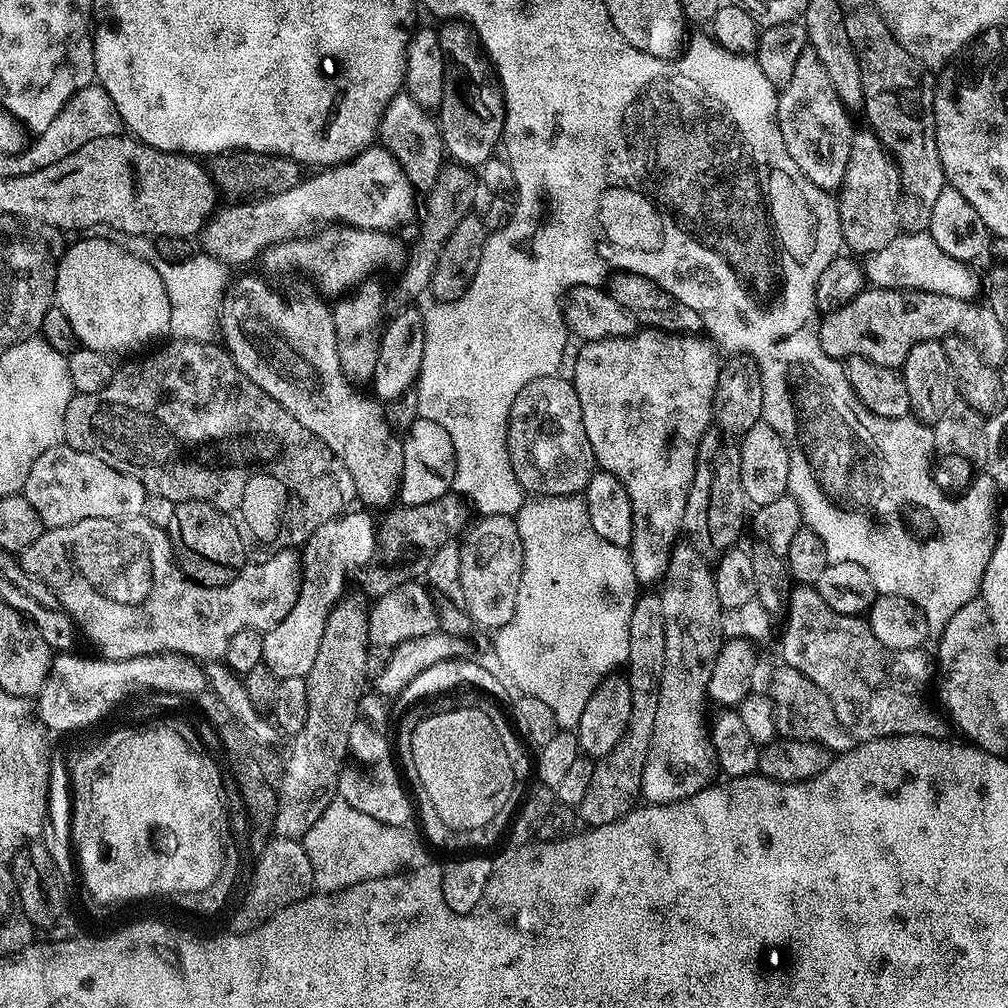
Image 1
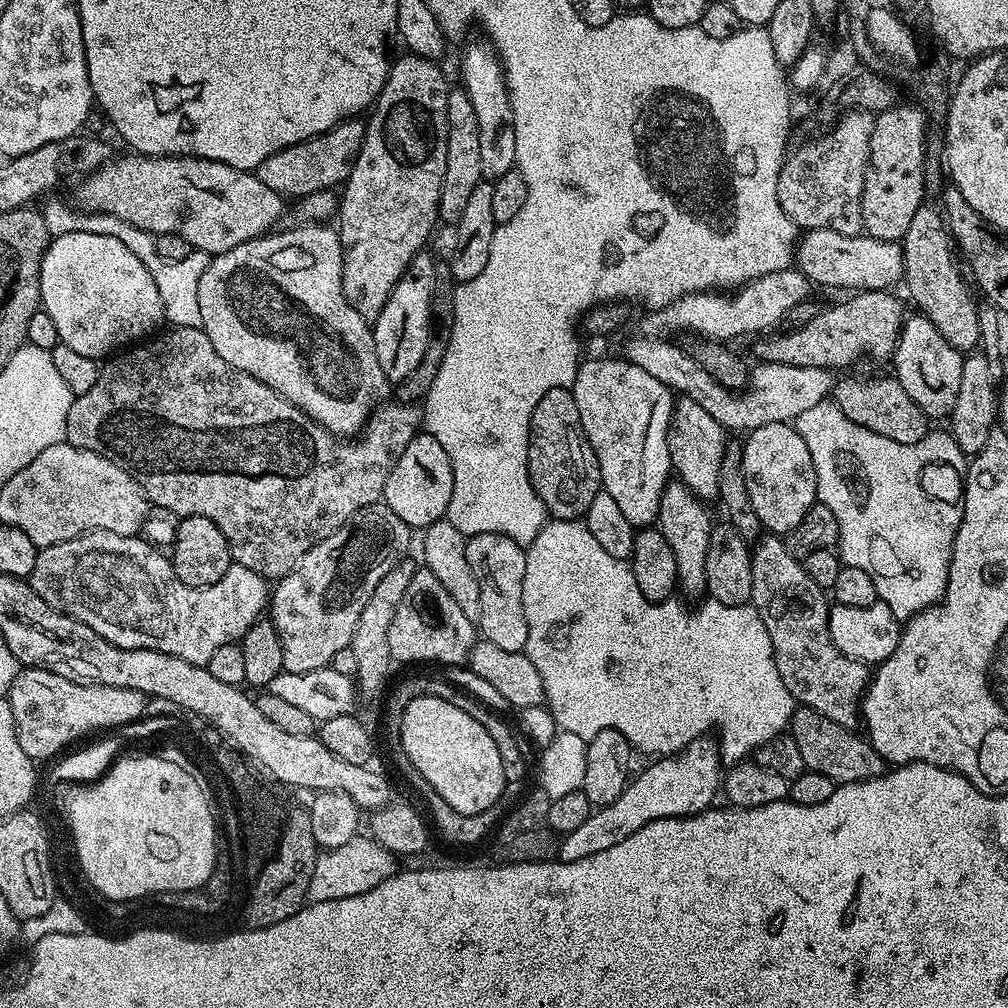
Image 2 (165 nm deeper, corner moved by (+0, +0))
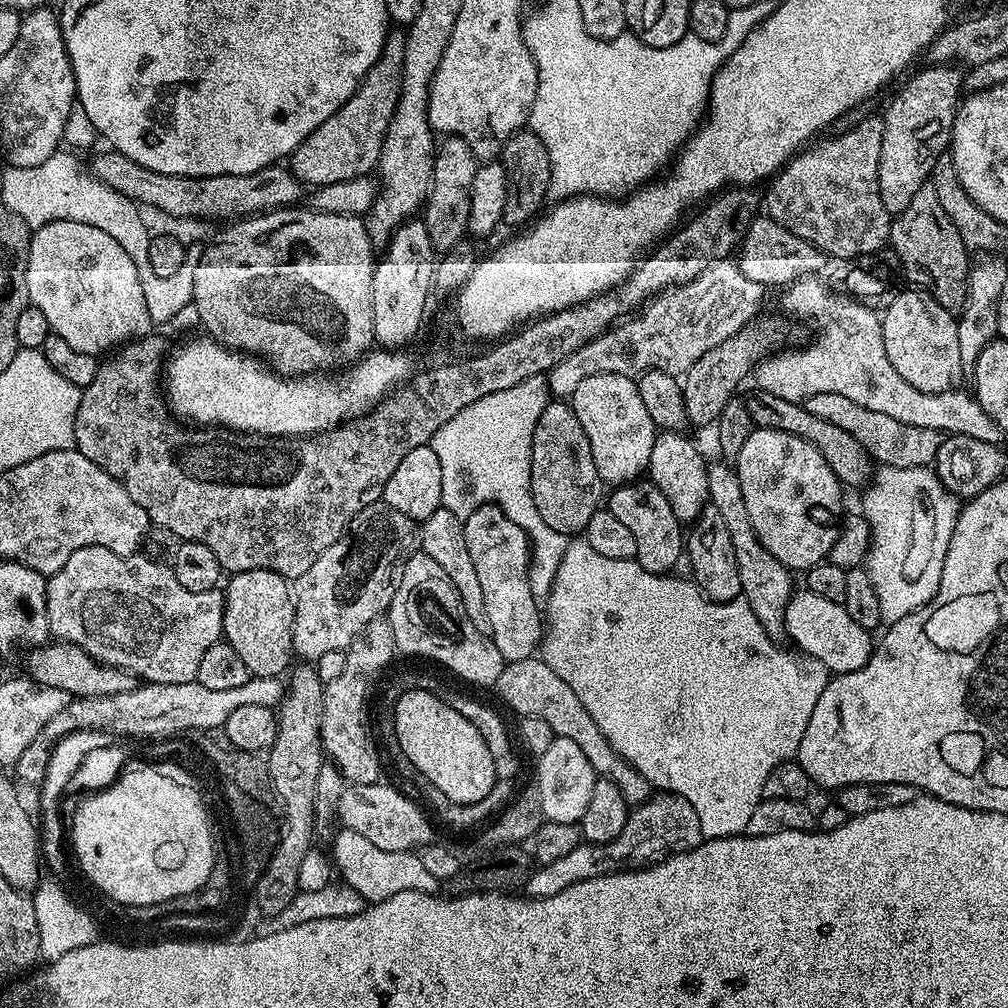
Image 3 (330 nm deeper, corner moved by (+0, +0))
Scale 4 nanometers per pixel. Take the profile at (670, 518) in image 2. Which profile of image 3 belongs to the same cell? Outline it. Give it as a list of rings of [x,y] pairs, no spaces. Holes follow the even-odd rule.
[[[664,430],[657,435],[654,450],[650,450],[646,476],[654,486],[658,486],[658,490],[662,490],[666,502],[670,502],[670,510],[674,510],[681,525],[691,525],[692,521],[699,518],[700,512],[709,507],[708,466],[709,461],[704,460],[688,434]]]

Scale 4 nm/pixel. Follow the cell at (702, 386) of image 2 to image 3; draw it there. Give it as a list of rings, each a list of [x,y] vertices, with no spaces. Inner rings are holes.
[[[813,274],[793,281],[783,289],[784,297],[780,300],[781,306],[785,308],[781,309],[789,317],[813,316],[816,319],[816,324],[820,327],[816,332],[816,341],[806,345],[805,348],[793,347],[779,354],[769,354],[760,361],[758,387],[762,390],[770,390],[770,394],[778,394],[778,398],[797,402],[803,402],[814,394],[843,394],[845,398],[858,402],[858,406],[866,406],[866,410],[878,410],[878,414],[890,414],[890,418],[898,418],[898,422],[906,422],[908,426],[926,426],[926,430],[954,436],[969,436],[991,444],[1000,444],[1005,439],[1006,433],[1000,429],[998,422],[994,422],[994,418],[990,418],[990,414],[986,414],[986,410],[982,410],[982,406],[971,391],[926,394],[922,390],[914,390],[914,386],[910,386],[910,382],[906,382],[906,378],[902,378],[902,374],[898,374],[898,370],[890,366],[890,358],[886,358],[886,342],[882,338],[881,317],[877,309],[868,308],[860,301],[844,295],[831,283],[823,284],[820,278],[819,275]]]

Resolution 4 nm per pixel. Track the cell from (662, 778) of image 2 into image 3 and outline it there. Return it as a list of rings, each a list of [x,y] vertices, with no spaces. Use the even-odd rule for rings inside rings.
[[[660,792],[649,796],[645,804],[637,804],[629,811],[626,826],[622,826],[622,834],[618,834],[614,842],[603,846],[581,842],[574,850],[570,850],[570,854],[566,854],[566,858],[539,865],[524,883],[523,891],[529,896],[558,894],[566,890],[566,886],[574,886],[574,882],[606,876],[610,872],[646,868],[675,852],[689,852],[700,843],[700,823],[698,814],[694,814],[694,806],[673,792]]]

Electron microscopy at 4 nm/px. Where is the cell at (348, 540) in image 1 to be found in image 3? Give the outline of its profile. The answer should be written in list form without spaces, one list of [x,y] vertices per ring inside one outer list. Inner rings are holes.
[[[383,502],[366,506],[348,523],[338,542],[294,581],[293,653],[301,661],[315,662],[330,650],[342,652],[350,647],[370,622],[387,613],[398,582],[402,582],[402,570],[406,570],[406,562],[416,551],[417,521]]]

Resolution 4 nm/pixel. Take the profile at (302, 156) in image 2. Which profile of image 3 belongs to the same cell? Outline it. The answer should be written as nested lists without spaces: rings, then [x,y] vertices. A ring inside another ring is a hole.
[[[389,31],[382,46],[382,54],[378,54],[378,62],[370,66],[358,90],[354,90],[351,98],[338,111],[330,114],[330,118],[322,122],[318,130],[311,132],[292,151],[290,171],[300,179],[301,185],[319,186],[346,182],[346,178],[369,175],[379,165],[382,142],[386,138],[390,118],[394,118],[394,110],[402,94],[402,62],[405,46],[406,38],[403,31]]]

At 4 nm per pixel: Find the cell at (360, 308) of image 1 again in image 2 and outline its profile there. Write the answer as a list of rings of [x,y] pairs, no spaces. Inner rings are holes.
[[[404,54],[401,60],[393,59],[391,61],[388,77],[382,86],[382,90],[378,94],[376,103],[370,109],[370,115],[367,117],[366,127],[364,130],[364,141],[362,142],[362,150],[358,154],[358,158],[354,162],[354,166],[350,170],[348,179],[342,185],[344,197],[341,195],[338,200],[338,217],[340,216],[340,224],[338,223],[338,231],[340,234],[340,245],[342,246],[342,290],[346,294],[346,298],[350,302],[350,306],[354,306],[354,310],[358,310],[358,314],[362,314],[362,318],[369,322],[375,322],[378,314],[382,314],[382,306],[386,306],[386,302],[390,298],[390,294],[394,290],[396,283],[402,278],[402,274],[406,270],[406,266],[410,266],[410,262],[420,252],[425,251],[428,239],[432,236],[432,227],[438,224],[438,213],[436,207],[440,201],[442,194],[442,178],[446,178],[446,134],[447,134],[447,118],[446,118],[446,102],[450,91],[450,83],[444,77],[444,72],[439,68],[435,59],[427,56],[413,56]]]

